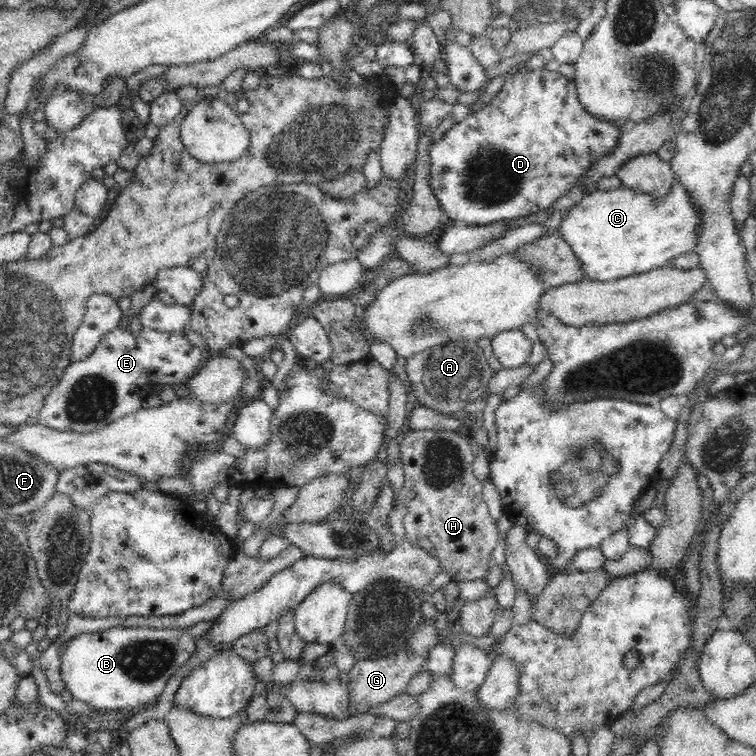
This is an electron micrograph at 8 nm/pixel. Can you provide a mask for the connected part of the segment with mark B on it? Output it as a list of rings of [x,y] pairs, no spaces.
[[[114,627],[80,634],[64,645],[61,656],[61,673],[66,696],[86,702],[98,711],[136,710],[157,700],[168,680],[190,660],[195,650],[196,639],[190,631],[181,627],[162,630],[150,627]]]

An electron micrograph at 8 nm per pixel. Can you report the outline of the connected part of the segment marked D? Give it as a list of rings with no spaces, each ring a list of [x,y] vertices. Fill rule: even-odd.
[[[546,68],[536,70],[515,69],[505,76],[505,82],[500,91],[492,101],[475,113],[468,116],[444,134],[441,139],[432,142],[429,148],[430,155],[430,185],[434,189],[434,194],[446,211],[446,216],[450,222],[455,225],[490,225],[504,219],[520,218],[528,214],[536,214],[541,210],[546,210],[551,204],[556,202],[560,196],[565,195],[573,186],[576,186],[577,180],[592,166],[597,160],[604,158],[604,155],[610,154],[611,150],[618,144],[621,132],[626,130],[622,126],[616,126],[613,122],[606,122],[599,118],[594,118],[589,112],[586,112],[576,92],[576,83],[569,78],[564,77],[559,71],[550,71]]]

